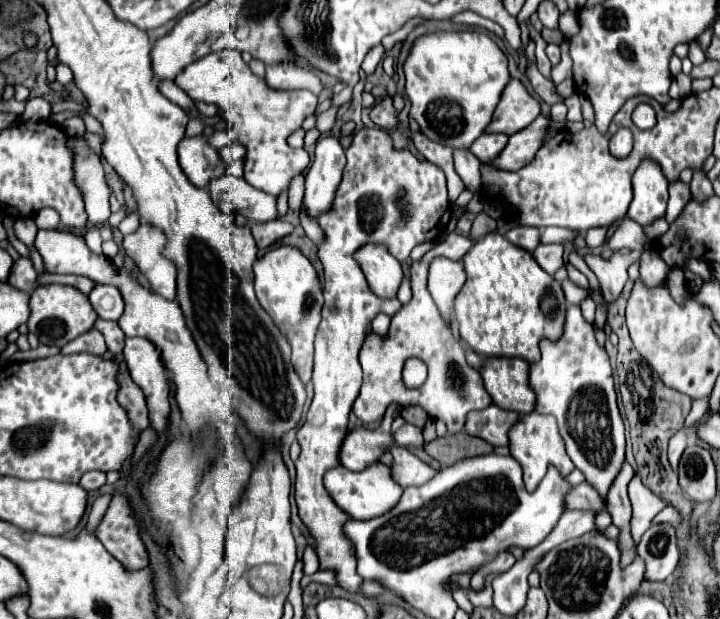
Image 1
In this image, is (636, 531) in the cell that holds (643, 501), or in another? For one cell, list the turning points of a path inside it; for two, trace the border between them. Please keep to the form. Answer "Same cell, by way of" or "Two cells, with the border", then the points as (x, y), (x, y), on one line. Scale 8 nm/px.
Same cell, by way of (644, 516)

